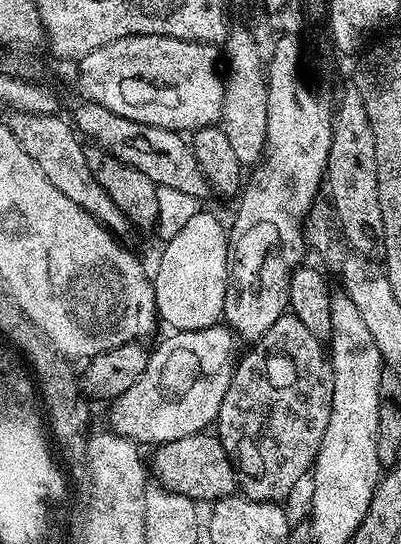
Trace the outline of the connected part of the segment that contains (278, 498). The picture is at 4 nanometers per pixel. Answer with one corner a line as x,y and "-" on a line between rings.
286,312
279,320
269,328
255,343
256,346
248,355
241,357
236,364
236,370
232,373
230,388
226,388
226,396
222,396
222,408
218,412
214,423
215,433
220,439
220,443
226,448
228,457
231,458
233,466
243,477
239,479
238,486
243,497
251,498
253,502
274,502
283,503
283,498
288,498
292,494
292,489
300,481
309,477
310,471
316,465
316,457
322,444
322,436
326,436
326,424
330,424
330,412
332,411
332,397
334,396
334,384
332,383
332,363
326,357
326,350
322,347
321,339
313,338
310,328
302,324
295,314

